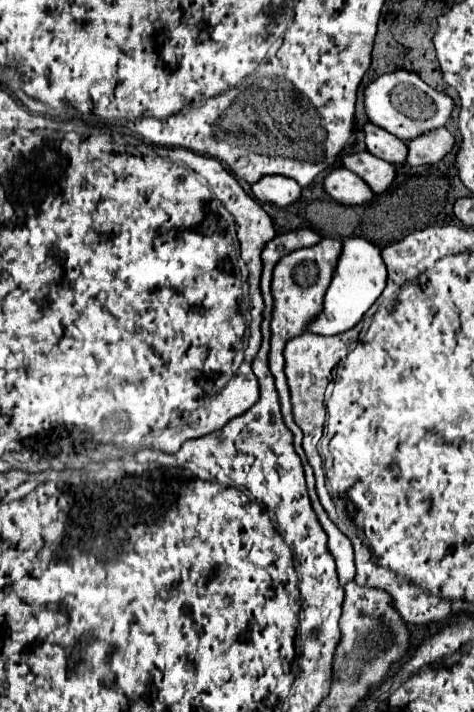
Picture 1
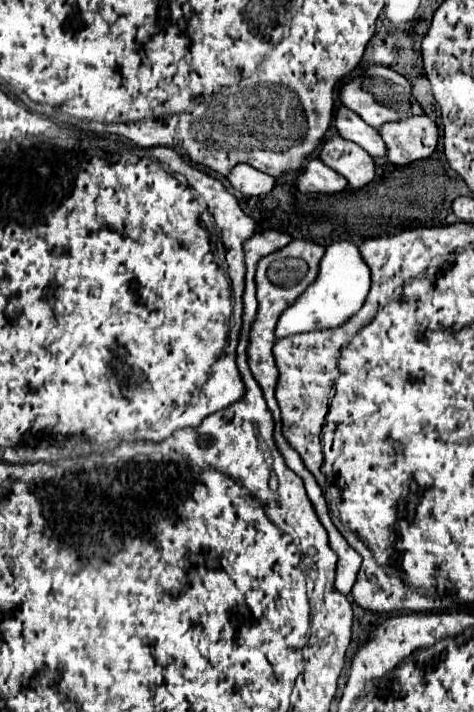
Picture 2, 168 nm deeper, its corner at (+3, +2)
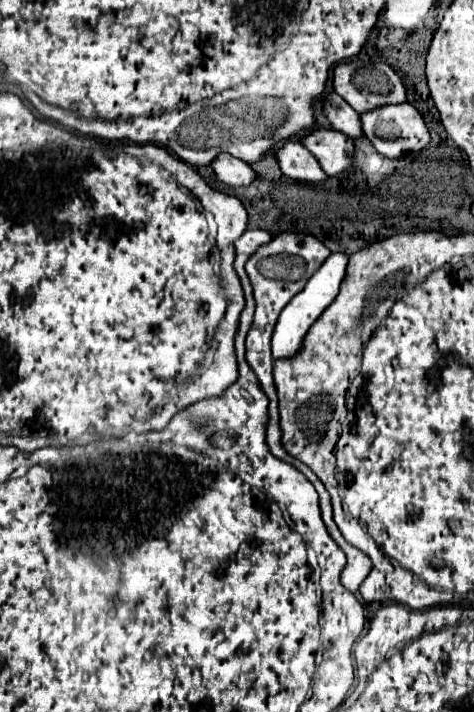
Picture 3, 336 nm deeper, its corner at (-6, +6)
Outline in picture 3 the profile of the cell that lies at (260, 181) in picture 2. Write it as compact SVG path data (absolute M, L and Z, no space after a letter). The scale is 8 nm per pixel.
M219 153L211 161L211 169L213 169L213 173L217 175L219 181L223 181L227 185L233 185L233 187L249 185L255 179L255 171L247 163L235 159L229 153Z

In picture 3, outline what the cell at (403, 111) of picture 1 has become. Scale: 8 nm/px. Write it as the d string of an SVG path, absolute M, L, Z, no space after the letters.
M359 59L339 63L333 71L333 89L341 95L357 113L365 113L367 109L375 109L375 105L385 103L403 103L405 101L405 87L397 73L387 63L363 63Z

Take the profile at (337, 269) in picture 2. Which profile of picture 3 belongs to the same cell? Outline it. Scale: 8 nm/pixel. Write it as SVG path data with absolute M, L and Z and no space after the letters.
M345 253L329 255L327 261L319 267L319 271L307 281L305 289L301 293L297 293L297 297L287 303L287 307L279 315L279 321L277 321L273 337L271 337L273 359L293 359L301 351L309 327L335 301L335 297L339 293L339 285L341 285L343 277L345 277L345 269L347 269L347 255Z

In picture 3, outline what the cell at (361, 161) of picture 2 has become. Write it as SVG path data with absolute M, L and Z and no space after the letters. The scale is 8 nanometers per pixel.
M313 129L299 141L327 175L339 175L351 165L353 141L333 129Z

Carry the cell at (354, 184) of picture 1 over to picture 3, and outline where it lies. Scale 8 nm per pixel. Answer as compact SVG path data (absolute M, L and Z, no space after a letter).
M287 141L275 151L277 165L283 175L297 181L323 181L327 175L319 169L319 163L297 141Z

